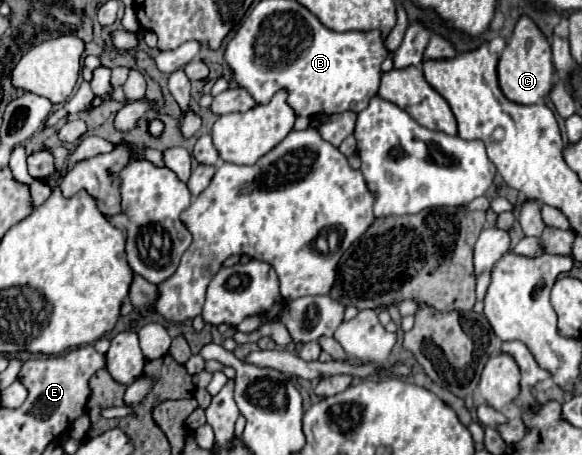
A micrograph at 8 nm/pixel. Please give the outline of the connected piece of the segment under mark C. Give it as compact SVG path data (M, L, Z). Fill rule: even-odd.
M523 16L517 22L513 36L509 38L503 52L499 54L497 78L499 78L499 88L503 90L505 98L517 104L537 104L551 90L551 84L553 84L551 46L547 44L545 36L537 30L537 26L527 16Z

